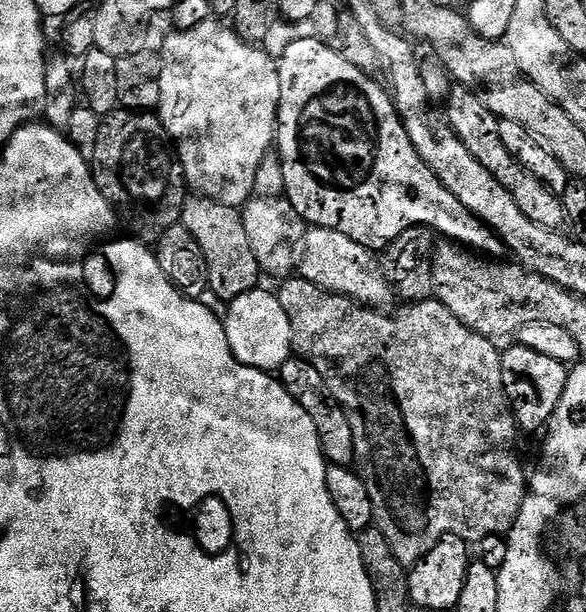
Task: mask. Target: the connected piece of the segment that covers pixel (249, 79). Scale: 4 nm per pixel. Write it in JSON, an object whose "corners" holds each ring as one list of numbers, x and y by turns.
{"corners":[[216,21,202,23,192,31,174,33,163,43,161,58,163,68,161,69,161,101,157,108,157,116,163,122,167,135,179,146,177,150,177,162,183,169,183,177,187,186,196,196,204,199,212,199,221,205,227,205,236,209,242,208,255,195,255,178,260,161,272,150,277,139,277,128,279,125,279,102,281,101,281,77,279,76,278,62,266,51,258,46,244,42,243,38,236,35,230,26,222,27]]}

